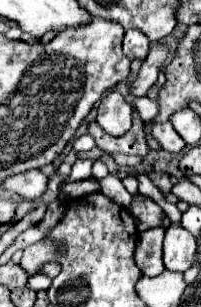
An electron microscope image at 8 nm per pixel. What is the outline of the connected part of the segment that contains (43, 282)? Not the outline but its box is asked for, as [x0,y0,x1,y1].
[27,274,51,290]

